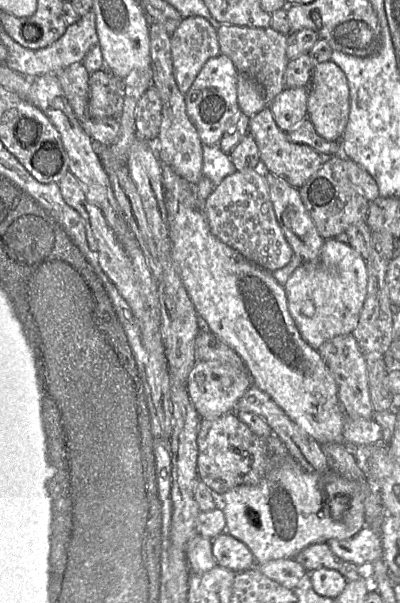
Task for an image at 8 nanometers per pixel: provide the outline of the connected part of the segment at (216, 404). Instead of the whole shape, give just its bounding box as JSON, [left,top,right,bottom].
[187,361,252,419]

